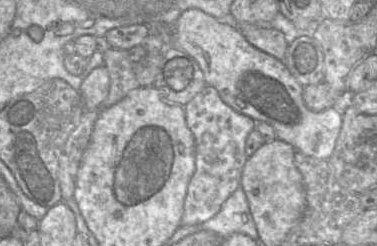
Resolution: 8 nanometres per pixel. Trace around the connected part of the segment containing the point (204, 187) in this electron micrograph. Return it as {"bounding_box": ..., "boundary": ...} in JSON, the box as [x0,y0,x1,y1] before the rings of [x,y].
{"bounding_box":[181,86,257,225],"boundary":[[[206,86],[184,106],[186,123],[195,139],[195,172],[184,201],[181,225],[198,225],[214,217],[226,200],[241,186],[248,157],[246,140],[257,122],[227,105],[218,91]]]}

